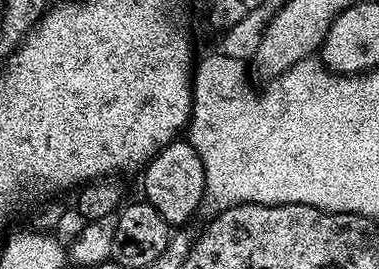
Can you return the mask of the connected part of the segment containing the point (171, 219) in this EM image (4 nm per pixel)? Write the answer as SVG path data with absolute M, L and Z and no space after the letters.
M176 138L166 144L142 169L143 192L146 203L154 206L157 214L172 226L183 226L205 200L205 170L197 150L183 138Z

